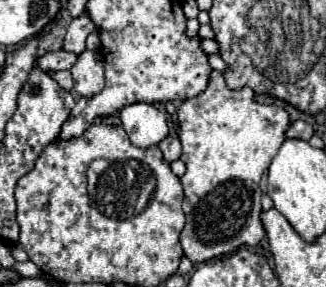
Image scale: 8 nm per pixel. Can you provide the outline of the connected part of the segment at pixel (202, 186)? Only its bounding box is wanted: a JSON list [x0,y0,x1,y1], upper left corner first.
[177,71,291,263]

